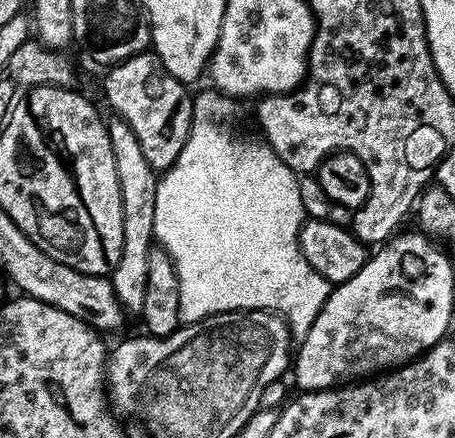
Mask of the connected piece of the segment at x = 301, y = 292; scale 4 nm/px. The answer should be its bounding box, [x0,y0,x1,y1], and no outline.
[154,88,330,340]

